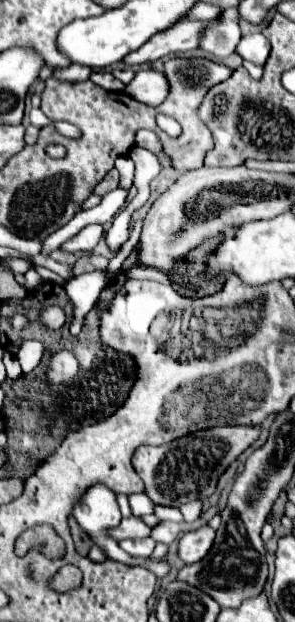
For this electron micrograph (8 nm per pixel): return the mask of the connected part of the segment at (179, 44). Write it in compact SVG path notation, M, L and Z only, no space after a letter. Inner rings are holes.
M185 20L161 34L155 34L145 46L141 46L139 50L135 50L133 54L129 54L125 58L125 64L133 66L133 64L145 64L145 62L153 62L159 60L167 54L173 52L183 52L183 50L193 50L197 48L203 32L207 30L209 22L201 22L201 20Z

